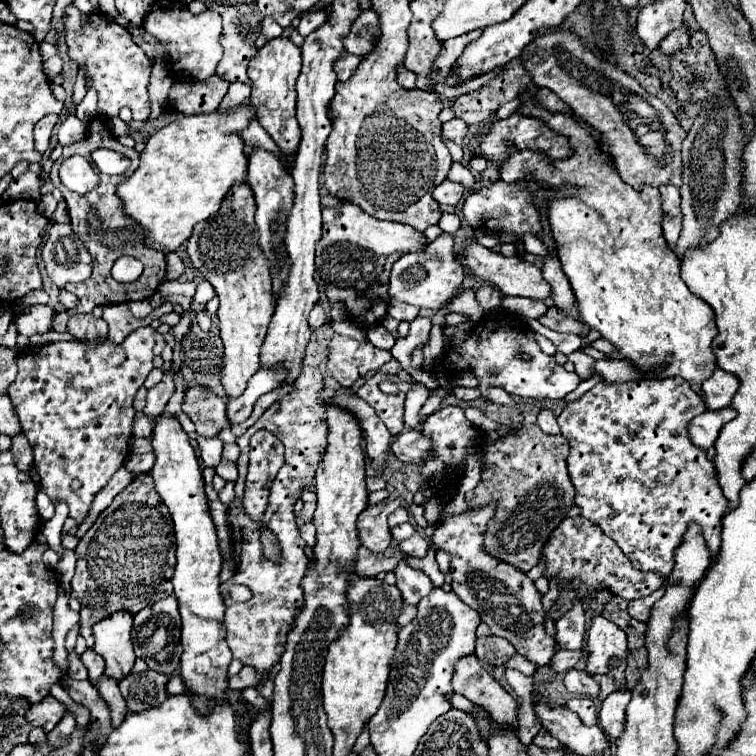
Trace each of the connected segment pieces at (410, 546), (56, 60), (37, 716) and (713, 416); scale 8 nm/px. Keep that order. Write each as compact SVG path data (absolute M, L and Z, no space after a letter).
M414 534L412 538L400 542L400 548L408 554L408 556L414 556L414 558L424 558L426 552L428 552L428 542L424 540L422 534Z
M52 56L50 60L44 62L44 74L48 76L48 80L52 80L56 74L60 74L62 70L62 58L60 56Z
M48 696L44 698L44 702L32 704L30 710L26 712L26 718L30 720L32 726L42 726L44 732L50 732L60 722L66 708L68 708L66 704L58 702L54 696Z
M730 406L722 408L722 410L706 410L704 414L696 416L688 426L692 444L702 450L708 450L716 442L720 428L726 422L730 422L734 416L736 416L736 410Z

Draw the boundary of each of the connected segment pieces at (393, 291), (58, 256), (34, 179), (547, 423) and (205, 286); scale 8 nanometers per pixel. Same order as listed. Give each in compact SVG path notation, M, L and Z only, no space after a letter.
M442 232L436 242L432 242L430 250L426 254L404 254L392 264L390 272L390 300L406 302L424 310L440 310L444 308L460 290L464 280L464 268L460 262L456 262L454 252L454 240L450 234Z
M70 224L50 226L42 258L50 280L58 288L64 288L68 282L84 282L92 274L92 258Z
M51 159L42 162L42 170L38 174L34 172L26 172L20 178L12 180L12 184L8 186L8 190L2 194L4 200L16 200L16 198L26 198L26 200L38 200L40 198L40 182L42 176L48 176L53 165Z
M542 408L536 416L536 426L546 434L561 434L560 426L556 422L556 412L552 408Z
M202 280L202 282L198 284L198 288L196 288L196 296L194 296L194 304L202 306L202 304L206 304L208 300L212 300L214 296L216 296L216 292L212 290L212 284L208 284L206 280Z

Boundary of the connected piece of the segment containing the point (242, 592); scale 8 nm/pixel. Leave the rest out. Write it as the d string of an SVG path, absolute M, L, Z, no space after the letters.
M234 585L230 588L229 595L235 602L246 602L252 597L252 592L244 585Z

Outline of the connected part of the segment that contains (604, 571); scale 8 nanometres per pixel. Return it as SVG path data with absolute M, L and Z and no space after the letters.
M582 516L576 518L566 518L554 532L552 538L548 540L544 548L544 558L546 558L546 570L544 576L556 576L560 580L560 588L564 580L574 580L578 598L588 596L592 590L598 588L610 588L610 592L626 598L626 600L636 600L652 594L656 588L664 586L664 578L656 572L640 572L630 566L628 558L624 552L618 550L616 542L612 542L608 536L602 534L602 530L594 524L588 522Z

